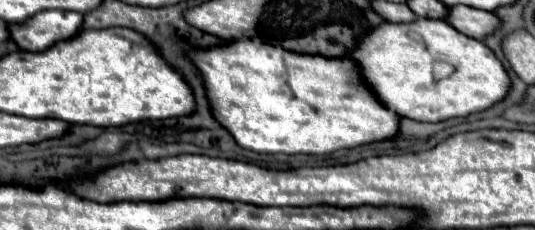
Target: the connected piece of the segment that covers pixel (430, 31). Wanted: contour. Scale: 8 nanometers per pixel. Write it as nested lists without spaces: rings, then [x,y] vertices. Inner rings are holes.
[[[418,18],[410,24],[384,22],[384,26],[378,26],[376,30],[372,30],[372,34],[364,34],[364,42],[360,42],[358,48],[350,54],[362,58],[360,66],[364,66],[364,78],[372,82],[372,90],[380,94],[380,100],[386,106],[392,106],[392,110],[400,112],[404,118],[412,118],[418,122],[442,122],[448,118],[464,118],[474,112],[484,112],[502,102],[512,86],[506,68],[484,42],[460,34],[448,22],[432,22],[428,18]],[[434,62],[446,62],[454,68],[454,72],[448,78],[436,80]]]

